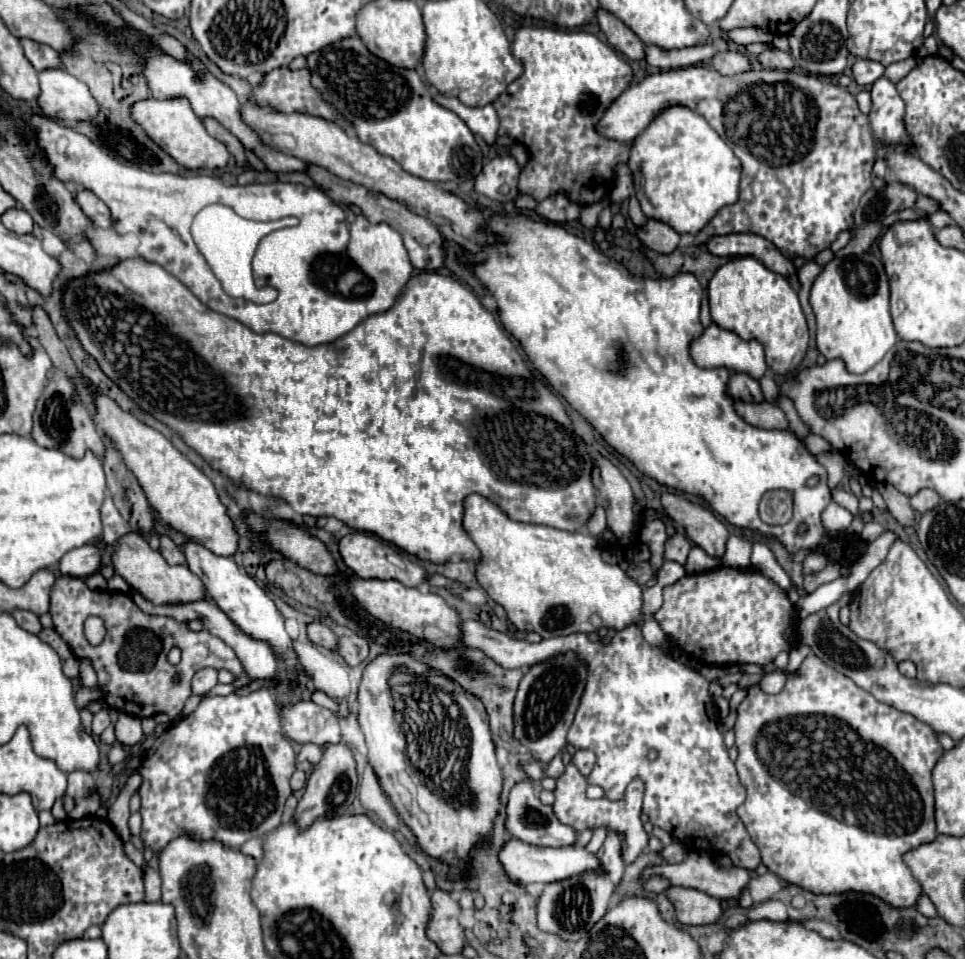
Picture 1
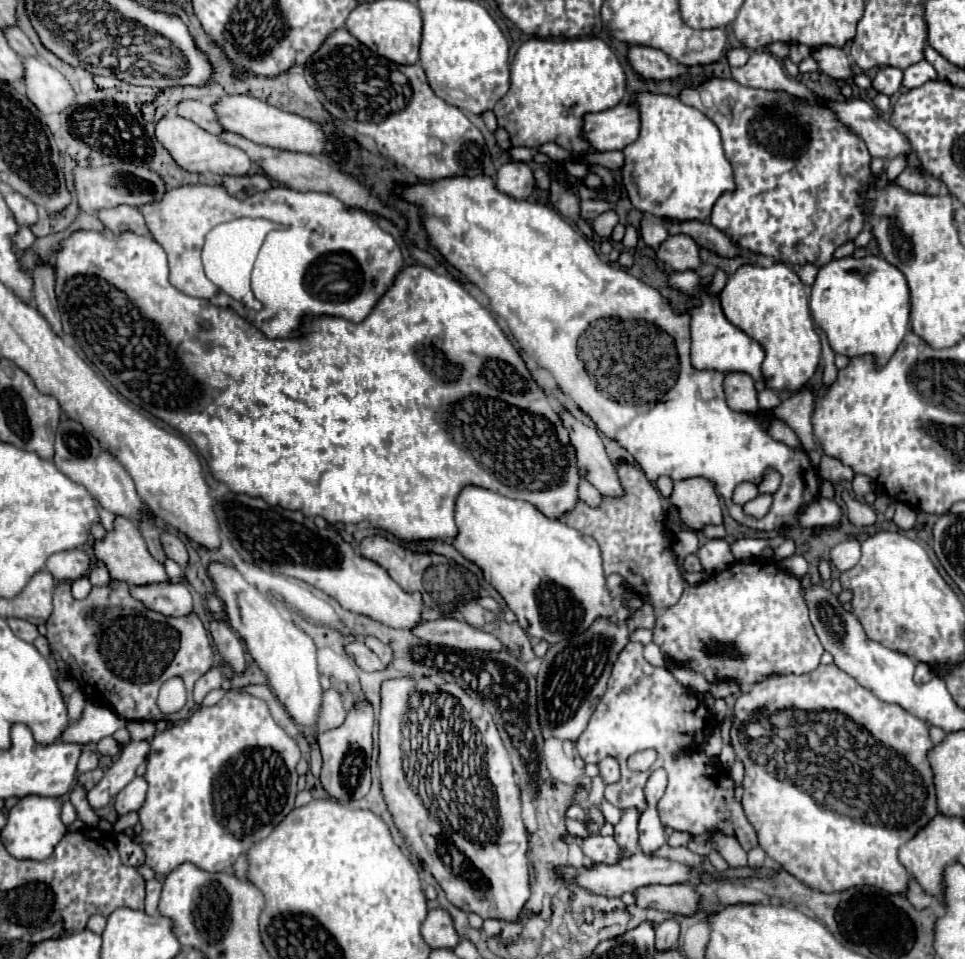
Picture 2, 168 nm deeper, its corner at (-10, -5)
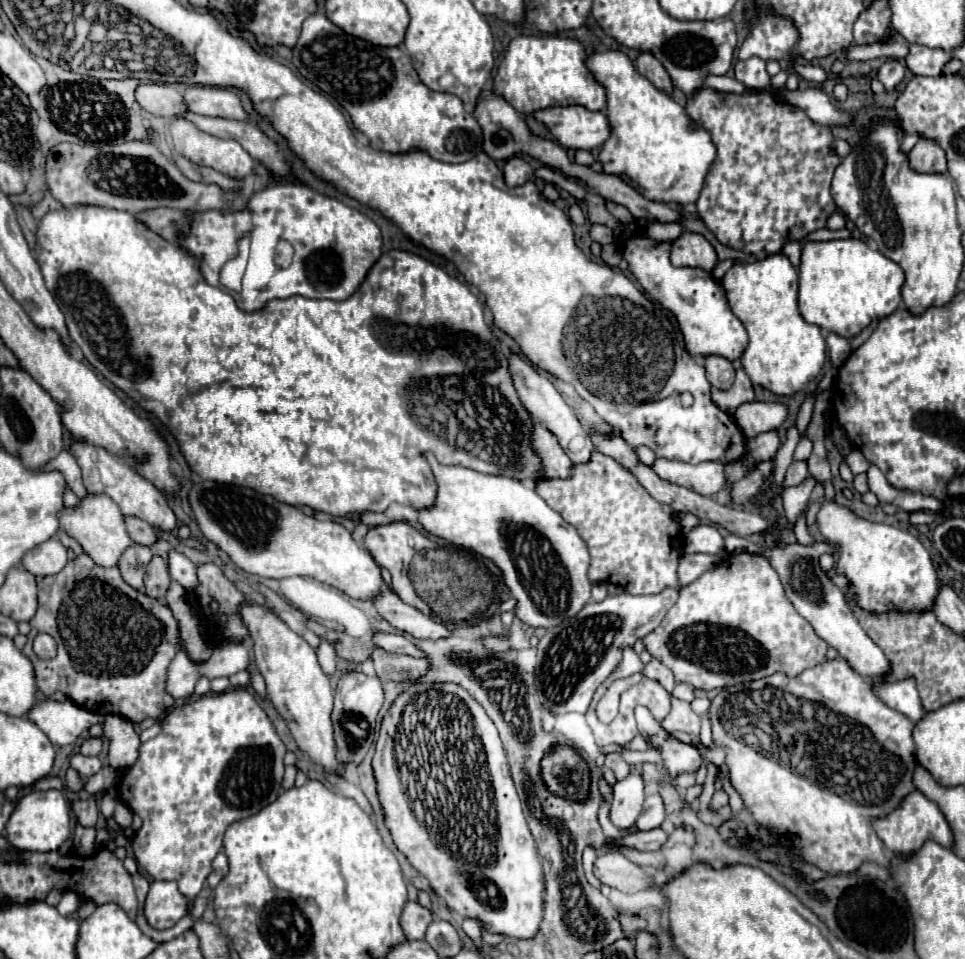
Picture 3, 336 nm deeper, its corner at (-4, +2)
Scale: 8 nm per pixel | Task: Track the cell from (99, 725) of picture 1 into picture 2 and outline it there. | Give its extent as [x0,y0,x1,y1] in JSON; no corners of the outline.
[62,702,126,744]

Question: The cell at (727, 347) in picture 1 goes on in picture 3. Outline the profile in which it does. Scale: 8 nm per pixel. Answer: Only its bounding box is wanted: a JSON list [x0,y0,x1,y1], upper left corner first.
[622,231,748,361]

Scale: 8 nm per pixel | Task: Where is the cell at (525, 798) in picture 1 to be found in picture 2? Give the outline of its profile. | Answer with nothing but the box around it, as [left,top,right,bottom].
[562,834,620,864]

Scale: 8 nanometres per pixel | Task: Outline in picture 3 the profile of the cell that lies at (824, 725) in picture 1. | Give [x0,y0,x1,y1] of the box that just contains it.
[708,659,914,873]

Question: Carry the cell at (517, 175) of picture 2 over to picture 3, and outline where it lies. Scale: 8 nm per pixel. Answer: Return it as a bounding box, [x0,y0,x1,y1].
[504,157,534,187]

